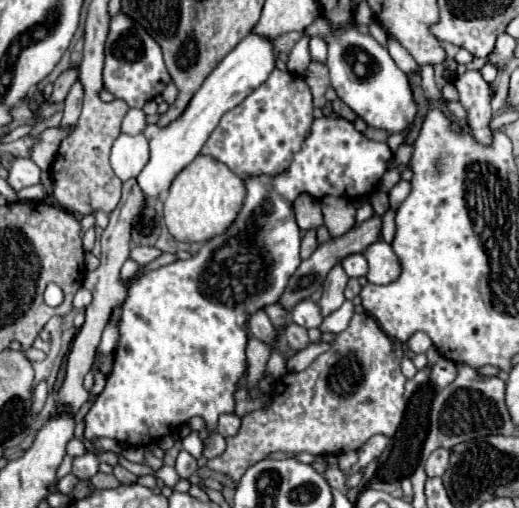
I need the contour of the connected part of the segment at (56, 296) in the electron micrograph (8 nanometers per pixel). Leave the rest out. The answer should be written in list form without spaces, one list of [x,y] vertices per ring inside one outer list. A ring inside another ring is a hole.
[[[50,284],[50,286],[46,288],[46,292],[44,292],[44,302],[46,302],[48,306],[58,306],[62,300],[64,300],[62,290],[60,290],[56,284]]]

